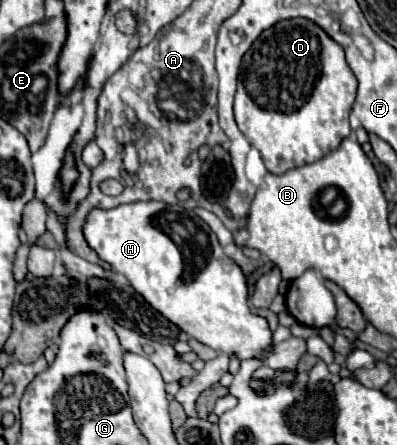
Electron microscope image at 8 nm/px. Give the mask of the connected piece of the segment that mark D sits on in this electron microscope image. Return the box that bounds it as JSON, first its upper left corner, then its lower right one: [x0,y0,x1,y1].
[234,17,358,175]

